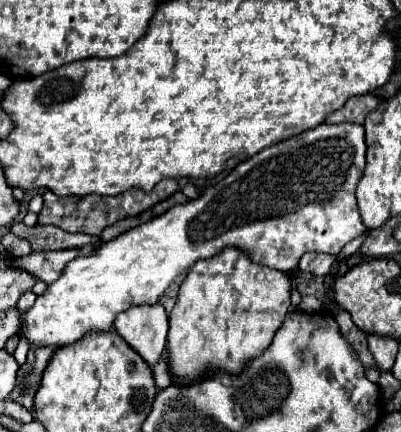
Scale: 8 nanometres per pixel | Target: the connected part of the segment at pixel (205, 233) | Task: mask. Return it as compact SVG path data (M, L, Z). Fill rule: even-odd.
M321 124L313 130L307 130L299 136L293 136L285 142L279 142L271 148L265 148L261 150L259 154L255 154L253 158L247 158L245 162L237 164L227 178L223 178L221 182L209 186L203 190L203 194L195 200L187 200L183 204L175 204L171 206L167 212L163 212L161 216L155 216L153 220L145 222L145 224L139 224L137 228L129 230L129 232L123 232L121 236L113 238L111 242L103 242L101 246L97 246L89 256L77 256L69 268L63 270L61 278L53 284L49 284L47 292L43 296L37 296L33 308L25 314L23 318L23 328L21 332L29 338L31 346L67 346L67 344L73 344L77 342L79 338L83 338L85 334L89 332L109 332L113 330L113 322L115 322L115 316L123 310L129 310L131 306L137 306L137 304L155 304L163 292L169 288L169 284L183 272L187 272L195 262L199 260L207 260L207 258L213 258L217 254L223 252L223 248L227 246L233 246L233 248L239 248L243 250L245 254L249 254L249 260L253 260L255 264L261 264L261 266L269 266L269 268L275 268L275 270L283 270L283 272L289 272L293 268L297 268L301 256L305 252L325 252L325 254L333 254L337 256L345 244L349 244L353 238L359 238L363 236L367 230L361 222L361 216L359 216L359 210L357 210L357 202L355 202L355 188L363 176L363 170L365 170L365 152L367 152L367 144L365 144L365 128L359 126L359 124Z

